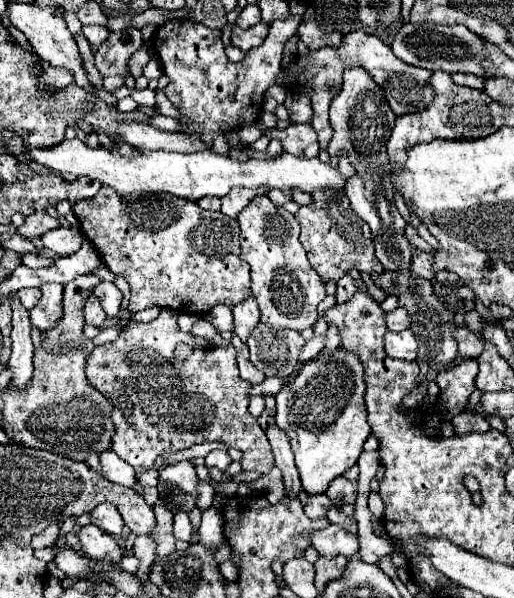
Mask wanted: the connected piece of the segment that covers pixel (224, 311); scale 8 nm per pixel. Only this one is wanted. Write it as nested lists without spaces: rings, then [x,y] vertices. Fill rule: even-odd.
[[[216,305],[210,313],[208,313],[210,323],[216,327],[218,333],[222,331],[234,331],[234,321],[232,321],[232,311],[224,305]]]

